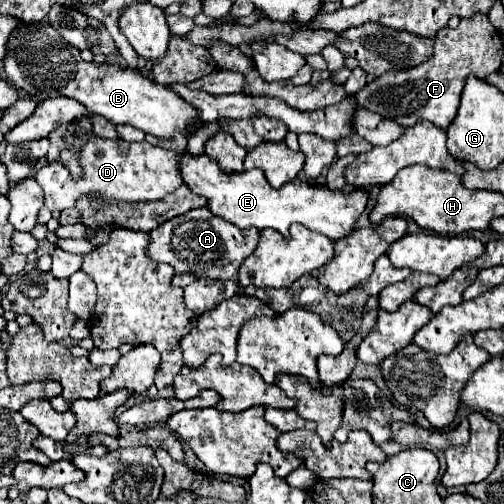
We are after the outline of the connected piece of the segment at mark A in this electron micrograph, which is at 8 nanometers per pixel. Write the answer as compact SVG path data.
M206 206L190 210L182 216L168 220L150 232L148 256L156 262L166 262L174 266L176 274L192 274L196 278L212 278L212 280L236 280L238 268L248 258L260 238L256 228L238 228L218 216L214 216Z

